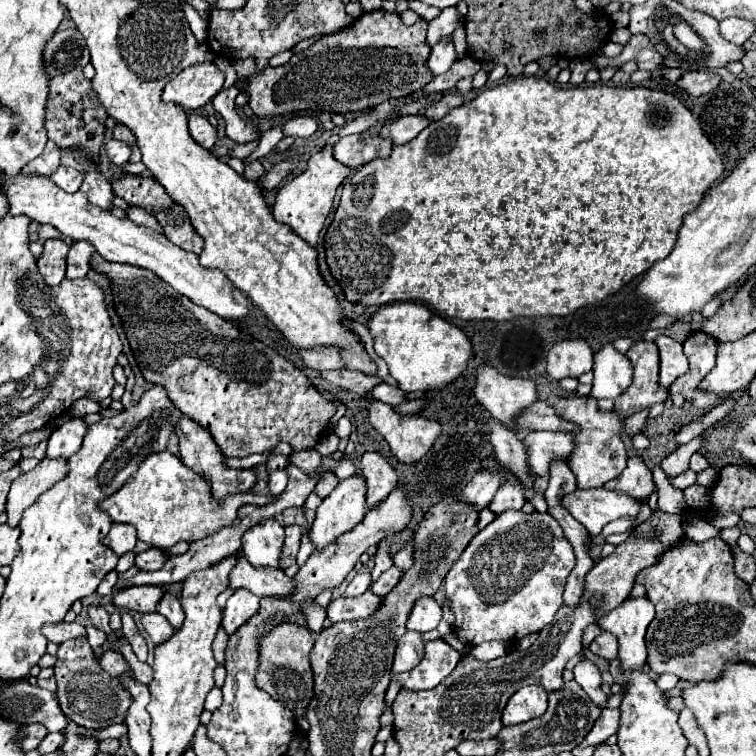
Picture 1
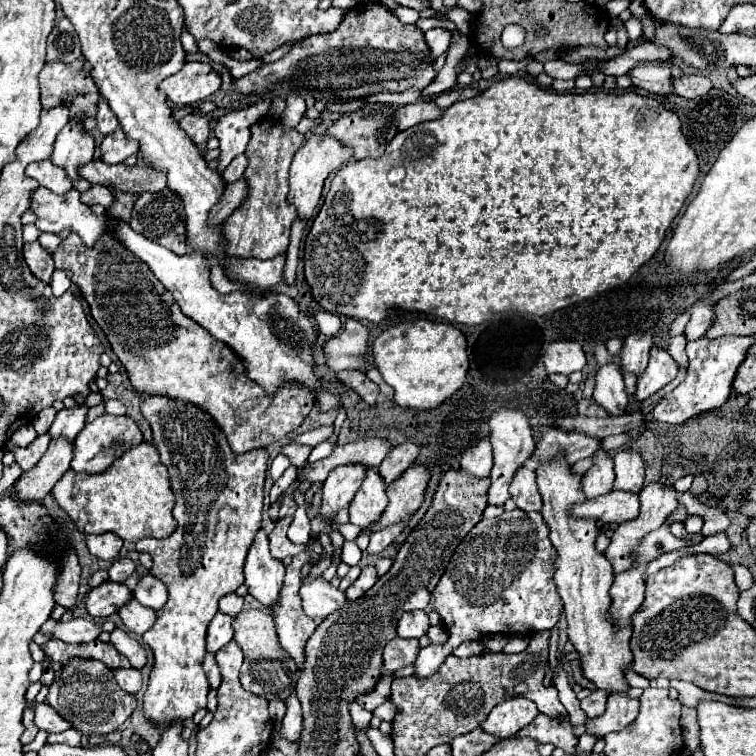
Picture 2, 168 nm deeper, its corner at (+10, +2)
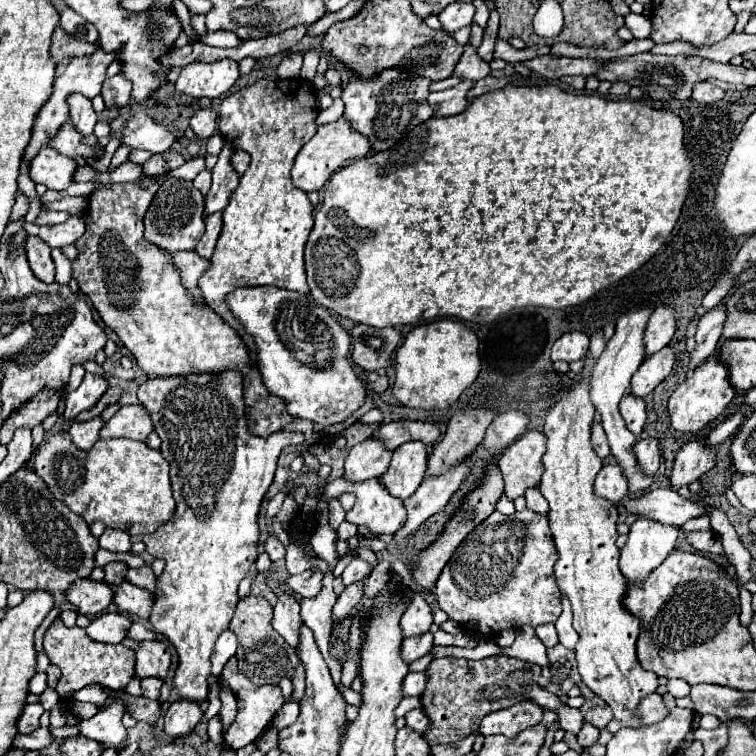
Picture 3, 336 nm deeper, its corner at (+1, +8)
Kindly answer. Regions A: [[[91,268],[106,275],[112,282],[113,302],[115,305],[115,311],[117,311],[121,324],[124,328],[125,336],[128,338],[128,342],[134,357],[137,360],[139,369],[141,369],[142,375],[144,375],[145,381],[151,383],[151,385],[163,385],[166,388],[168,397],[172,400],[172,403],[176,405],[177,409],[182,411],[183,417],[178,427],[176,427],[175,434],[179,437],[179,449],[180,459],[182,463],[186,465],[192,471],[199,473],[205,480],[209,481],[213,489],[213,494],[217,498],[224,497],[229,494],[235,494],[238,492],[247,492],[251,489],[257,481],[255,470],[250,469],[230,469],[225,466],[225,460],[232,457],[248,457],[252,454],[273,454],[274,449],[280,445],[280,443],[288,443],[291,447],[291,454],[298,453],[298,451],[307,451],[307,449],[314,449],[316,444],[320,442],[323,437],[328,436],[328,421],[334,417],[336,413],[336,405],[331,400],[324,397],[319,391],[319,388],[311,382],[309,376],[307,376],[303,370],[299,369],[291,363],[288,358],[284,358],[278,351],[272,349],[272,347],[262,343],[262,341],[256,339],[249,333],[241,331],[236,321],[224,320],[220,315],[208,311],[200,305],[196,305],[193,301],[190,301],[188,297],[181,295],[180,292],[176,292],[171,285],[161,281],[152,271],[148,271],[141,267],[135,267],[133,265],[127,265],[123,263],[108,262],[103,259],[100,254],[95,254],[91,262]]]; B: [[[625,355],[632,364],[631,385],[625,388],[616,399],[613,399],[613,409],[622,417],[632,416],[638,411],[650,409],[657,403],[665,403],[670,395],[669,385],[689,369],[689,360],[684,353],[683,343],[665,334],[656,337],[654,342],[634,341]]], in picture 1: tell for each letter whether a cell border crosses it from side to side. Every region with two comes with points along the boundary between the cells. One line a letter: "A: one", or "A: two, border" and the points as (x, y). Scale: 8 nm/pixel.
A: two, border (183, 416), (186, 415), (205, 428), (219, 451), (226, 458)
B: two, border (654, 342), (658, 351), (658, 381), (661, 386), (668, 388)

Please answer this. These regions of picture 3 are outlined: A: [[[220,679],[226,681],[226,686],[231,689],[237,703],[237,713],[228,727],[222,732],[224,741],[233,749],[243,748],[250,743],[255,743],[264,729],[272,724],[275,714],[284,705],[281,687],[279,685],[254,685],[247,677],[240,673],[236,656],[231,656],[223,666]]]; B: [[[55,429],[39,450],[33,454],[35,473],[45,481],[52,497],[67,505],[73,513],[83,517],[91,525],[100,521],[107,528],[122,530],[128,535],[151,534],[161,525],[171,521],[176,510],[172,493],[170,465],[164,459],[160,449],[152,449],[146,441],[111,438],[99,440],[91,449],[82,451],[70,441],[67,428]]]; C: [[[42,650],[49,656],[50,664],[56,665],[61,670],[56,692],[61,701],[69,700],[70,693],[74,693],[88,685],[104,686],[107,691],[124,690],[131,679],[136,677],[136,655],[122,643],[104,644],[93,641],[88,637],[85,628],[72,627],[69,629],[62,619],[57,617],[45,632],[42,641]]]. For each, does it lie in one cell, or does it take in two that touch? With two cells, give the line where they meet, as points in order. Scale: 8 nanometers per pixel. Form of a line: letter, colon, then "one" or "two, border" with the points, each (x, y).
A: one
B: one
C: one

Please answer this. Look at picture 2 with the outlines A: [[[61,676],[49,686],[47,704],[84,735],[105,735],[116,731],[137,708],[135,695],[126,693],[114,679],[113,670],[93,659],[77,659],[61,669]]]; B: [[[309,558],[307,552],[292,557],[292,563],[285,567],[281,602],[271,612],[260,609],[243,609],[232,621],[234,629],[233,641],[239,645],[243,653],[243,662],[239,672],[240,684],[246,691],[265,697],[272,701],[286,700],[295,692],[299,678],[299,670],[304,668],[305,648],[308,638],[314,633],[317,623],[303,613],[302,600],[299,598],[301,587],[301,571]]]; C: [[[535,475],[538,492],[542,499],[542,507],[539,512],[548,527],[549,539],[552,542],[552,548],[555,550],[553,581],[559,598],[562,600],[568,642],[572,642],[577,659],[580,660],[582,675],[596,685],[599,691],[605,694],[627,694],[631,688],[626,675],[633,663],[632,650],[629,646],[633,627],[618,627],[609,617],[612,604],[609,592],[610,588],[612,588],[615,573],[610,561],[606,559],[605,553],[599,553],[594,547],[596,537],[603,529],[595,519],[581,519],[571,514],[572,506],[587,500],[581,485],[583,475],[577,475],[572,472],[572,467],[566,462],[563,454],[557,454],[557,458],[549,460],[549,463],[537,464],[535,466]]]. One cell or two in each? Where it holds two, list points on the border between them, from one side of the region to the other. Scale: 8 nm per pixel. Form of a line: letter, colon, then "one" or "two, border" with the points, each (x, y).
A: one
B: two, border (271, 612), (277, 641), (295, 663), (298, 670)
C: one

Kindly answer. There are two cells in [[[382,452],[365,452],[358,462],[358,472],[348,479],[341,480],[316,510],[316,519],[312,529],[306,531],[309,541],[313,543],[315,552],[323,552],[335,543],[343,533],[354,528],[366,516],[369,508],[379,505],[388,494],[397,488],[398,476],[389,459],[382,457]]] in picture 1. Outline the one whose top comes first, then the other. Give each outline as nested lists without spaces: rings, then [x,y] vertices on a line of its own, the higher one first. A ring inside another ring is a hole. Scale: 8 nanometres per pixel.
[[[365,452],[357,465],[357,473],[365,479],[367,487],[366,508],[368,509],[375,507],[375,505],[379,505],[380,502],[384,501],[384,498],[388,497],[388,494],[392,492],[393,489],[397,488],[397,473],[395,472],[390,459],[388,463],[388,461],[382,457],[383,455],[384,453],[382,452]]]
[[[356,473],[348,479],[341,480],[335,489],[330,492],[330,495],[322,500],[316,510],[316,519],[312,523],[312,529],[306,531],[309,541],[313,543],[315,552],[323,552],[323,549],[327,549],[329,545],[337,541],[338,537],[354,528],[364,519],[368,510],[366,508],[366,493],[365,479]]]

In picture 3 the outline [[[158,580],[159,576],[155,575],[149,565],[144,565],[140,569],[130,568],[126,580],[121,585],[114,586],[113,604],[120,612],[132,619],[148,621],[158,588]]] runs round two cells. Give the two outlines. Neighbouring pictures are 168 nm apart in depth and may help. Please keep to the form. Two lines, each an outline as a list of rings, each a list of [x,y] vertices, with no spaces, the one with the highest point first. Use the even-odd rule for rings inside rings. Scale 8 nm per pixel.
[[[144,565],[140,569],[130,568],[127,572],[126,580],[141,589],[146,589],[146,591],[149,591],[155,596],[156,589],[158,588],[159,576],[155,575],[152,567]]]
[[[127,580],[119,586],[114,586],[114,593],[113,604],[119,608],[120,612],[132,619],[149,620],[154,604],[153,594]]]

